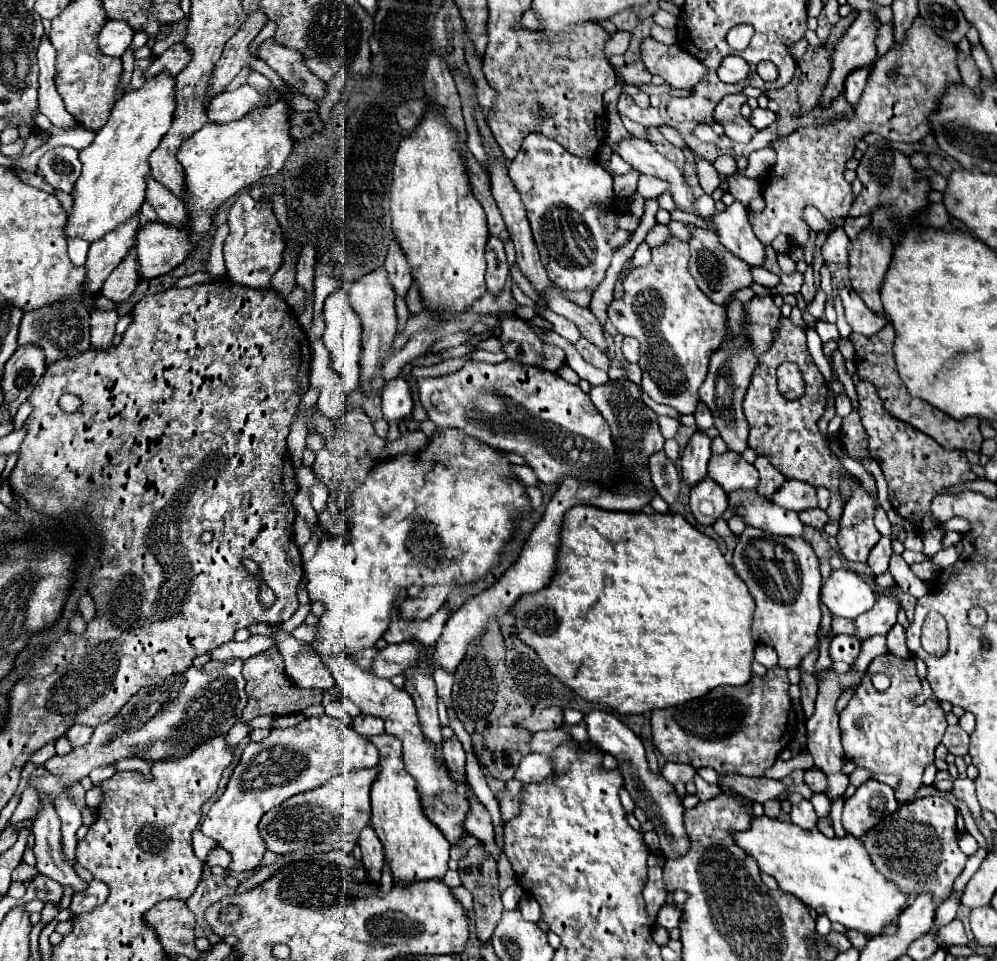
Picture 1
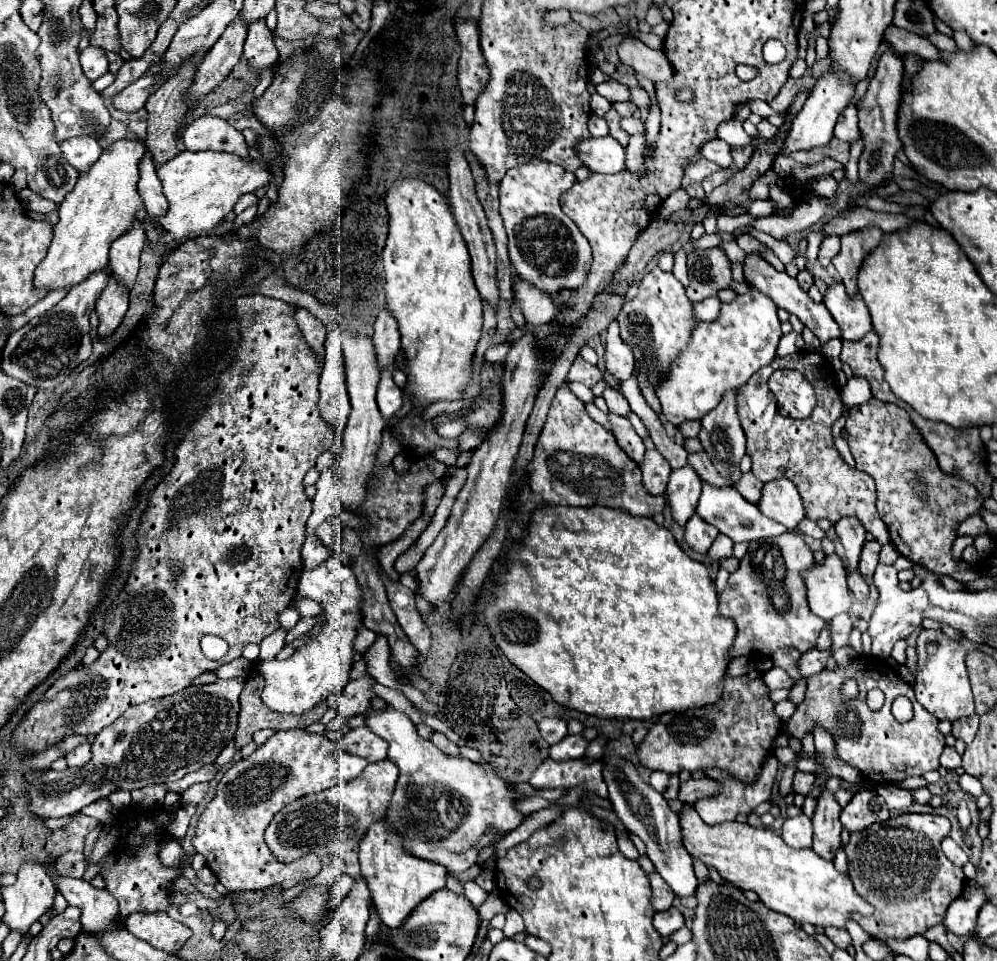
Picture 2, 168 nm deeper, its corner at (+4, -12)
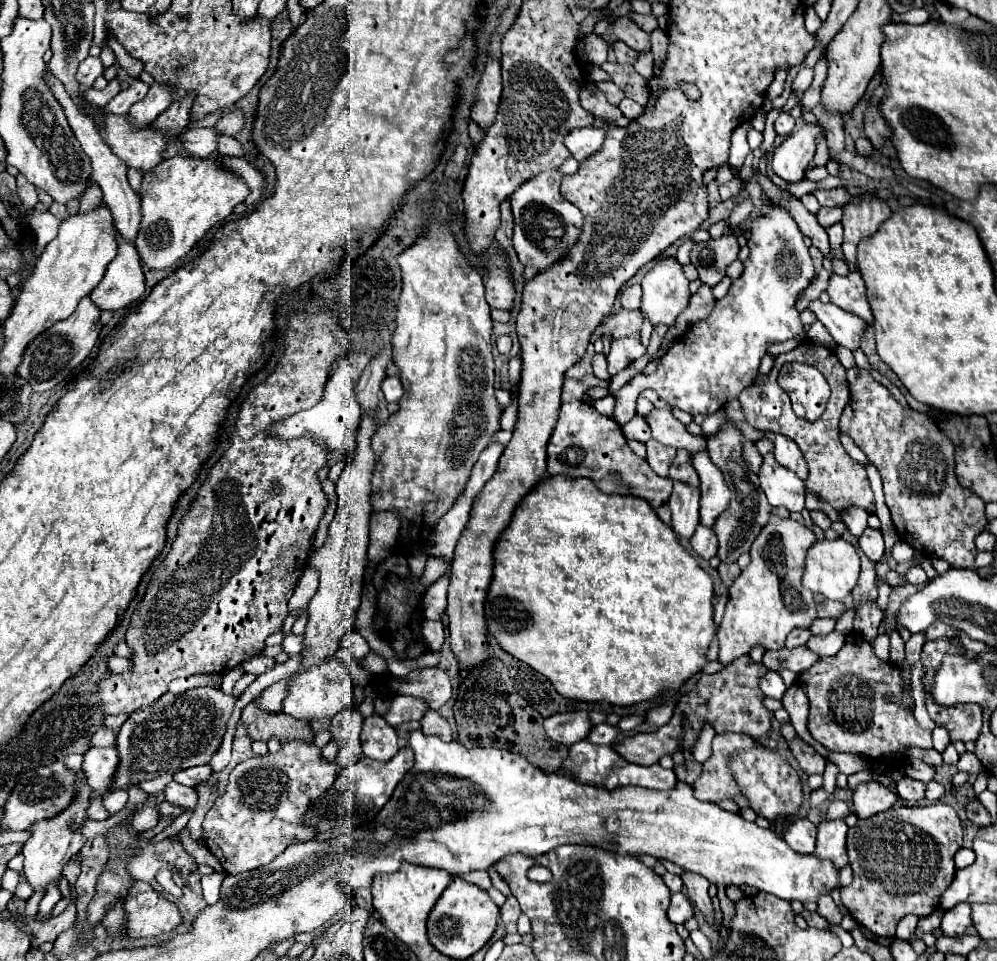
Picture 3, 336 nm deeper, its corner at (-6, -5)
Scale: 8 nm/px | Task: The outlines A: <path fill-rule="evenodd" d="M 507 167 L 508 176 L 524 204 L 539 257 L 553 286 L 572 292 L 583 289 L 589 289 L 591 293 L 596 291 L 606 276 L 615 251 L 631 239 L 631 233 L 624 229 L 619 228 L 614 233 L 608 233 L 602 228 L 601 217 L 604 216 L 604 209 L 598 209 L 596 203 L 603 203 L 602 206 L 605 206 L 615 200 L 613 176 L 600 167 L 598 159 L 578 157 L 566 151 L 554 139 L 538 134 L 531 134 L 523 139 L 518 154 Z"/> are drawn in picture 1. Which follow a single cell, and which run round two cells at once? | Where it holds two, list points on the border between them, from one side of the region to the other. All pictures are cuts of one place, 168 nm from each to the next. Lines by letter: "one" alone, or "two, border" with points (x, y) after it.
A: one

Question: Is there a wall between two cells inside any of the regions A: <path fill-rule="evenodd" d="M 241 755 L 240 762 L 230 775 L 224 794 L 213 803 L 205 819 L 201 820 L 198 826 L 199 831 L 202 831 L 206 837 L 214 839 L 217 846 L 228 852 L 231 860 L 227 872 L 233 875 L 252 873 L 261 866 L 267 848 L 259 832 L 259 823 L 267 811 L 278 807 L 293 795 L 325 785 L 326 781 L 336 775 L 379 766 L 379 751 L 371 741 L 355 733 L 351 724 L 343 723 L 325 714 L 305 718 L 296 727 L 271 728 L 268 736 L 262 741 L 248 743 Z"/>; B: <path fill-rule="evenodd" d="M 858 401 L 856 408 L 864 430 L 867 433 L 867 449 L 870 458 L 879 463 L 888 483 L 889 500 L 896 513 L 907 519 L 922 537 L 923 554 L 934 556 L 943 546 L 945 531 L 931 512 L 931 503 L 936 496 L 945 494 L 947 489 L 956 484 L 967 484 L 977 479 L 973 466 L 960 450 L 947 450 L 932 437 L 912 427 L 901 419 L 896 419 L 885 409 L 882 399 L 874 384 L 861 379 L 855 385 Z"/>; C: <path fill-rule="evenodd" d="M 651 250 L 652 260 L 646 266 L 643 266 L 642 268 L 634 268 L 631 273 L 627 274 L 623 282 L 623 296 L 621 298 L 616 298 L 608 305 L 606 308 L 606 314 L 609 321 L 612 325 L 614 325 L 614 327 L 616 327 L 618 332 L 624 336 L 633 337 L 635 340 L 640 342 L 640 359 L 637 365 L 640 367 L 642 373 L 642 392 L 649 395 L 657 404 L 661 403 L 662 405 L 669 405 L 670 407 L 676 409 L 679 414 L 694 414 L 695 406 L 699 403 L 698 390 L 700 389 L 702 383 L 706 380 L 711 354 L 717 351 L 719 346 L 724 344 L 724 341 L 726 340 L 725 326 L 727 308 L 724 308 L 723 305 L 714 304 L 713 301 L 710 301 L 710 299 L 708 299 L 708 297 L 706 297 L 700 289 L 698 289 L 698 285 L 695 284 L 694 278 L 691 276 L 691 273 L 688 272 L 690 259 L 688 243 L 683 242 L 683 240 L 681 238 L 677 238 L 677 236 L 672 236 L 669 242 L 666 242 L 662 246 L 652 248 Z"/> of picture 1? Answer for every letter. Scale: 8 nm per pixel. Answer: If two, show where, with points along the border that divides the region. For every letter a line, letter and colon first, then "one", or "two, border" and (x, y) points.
A: one
B: one
C: one

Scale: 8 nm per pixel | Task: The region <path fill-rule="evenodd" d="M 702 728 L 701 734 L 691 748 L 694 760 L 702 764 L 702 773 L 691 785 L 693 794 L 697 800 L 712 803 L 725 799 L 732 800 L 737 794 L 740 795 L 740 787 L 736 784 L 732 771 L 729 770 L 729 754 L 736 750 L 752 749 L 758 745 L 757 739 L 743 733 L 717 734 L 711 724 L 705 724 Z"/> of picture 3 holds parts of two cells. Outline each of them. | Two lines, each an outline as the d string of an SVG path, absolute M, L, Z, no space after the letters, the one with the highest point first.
M705 724L702 728L703 730L700 732L701 734L699 734L696 743L691 748L694 760L696 760L696 762L700 762L700 764L704 764L704 762L710 758L712 752L711 743L714 736L717 734L711 724Z
M716 734L711 743L711 756L702 764L702 773L691 785L695 798L716 803L740 795L740 787L729 770L729 754L736 750L752 749L756 745L757 739L748 734Z

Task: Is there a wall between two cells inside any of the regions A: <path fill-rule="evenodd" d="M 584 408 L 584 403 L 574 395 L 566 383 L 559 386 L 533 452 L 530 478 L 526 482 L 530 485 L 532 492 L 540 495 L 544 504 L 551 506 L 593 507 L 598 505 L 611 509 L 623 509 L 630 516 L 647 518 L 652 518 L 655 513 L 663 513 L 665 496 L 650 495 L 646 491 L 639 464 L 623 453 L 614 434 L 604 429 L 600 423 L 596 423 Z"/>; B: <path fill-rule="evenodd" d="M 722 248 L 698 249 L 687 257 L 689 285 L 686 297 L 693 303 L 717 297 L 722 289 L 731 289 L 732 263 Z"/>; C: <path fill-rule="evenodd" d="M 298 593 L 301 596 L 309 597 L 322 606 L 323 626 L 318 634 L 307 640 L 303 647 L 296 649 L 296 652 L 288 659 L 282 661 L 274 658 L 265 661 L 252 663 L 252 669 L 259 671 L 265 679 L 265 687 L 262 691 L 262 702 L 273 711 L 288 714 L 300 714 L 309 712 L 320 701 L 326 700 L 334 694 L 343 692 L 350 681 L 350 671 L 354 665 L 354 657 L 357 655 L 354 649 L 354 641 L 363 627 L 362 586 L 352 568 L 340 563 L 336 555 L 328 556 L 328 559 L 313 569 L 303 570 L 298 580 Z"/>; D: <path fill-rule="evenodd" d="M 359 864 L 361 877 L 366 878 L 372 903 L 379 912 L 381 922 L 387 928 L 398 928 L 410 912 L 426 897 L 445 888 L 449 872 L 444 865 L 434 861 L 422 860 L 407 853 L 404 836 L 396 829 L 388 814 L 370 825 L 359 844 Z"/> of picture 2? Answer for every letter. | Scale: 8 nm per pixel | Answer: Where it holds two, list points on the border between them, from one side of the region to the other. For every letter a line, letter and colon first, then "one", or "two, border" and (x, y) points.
A: one
B: one
C: one
D: one

